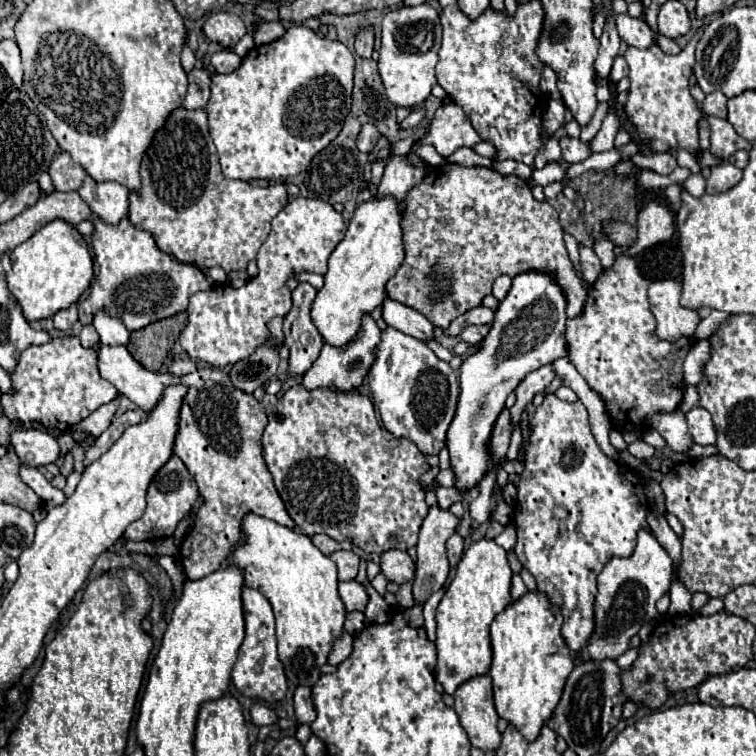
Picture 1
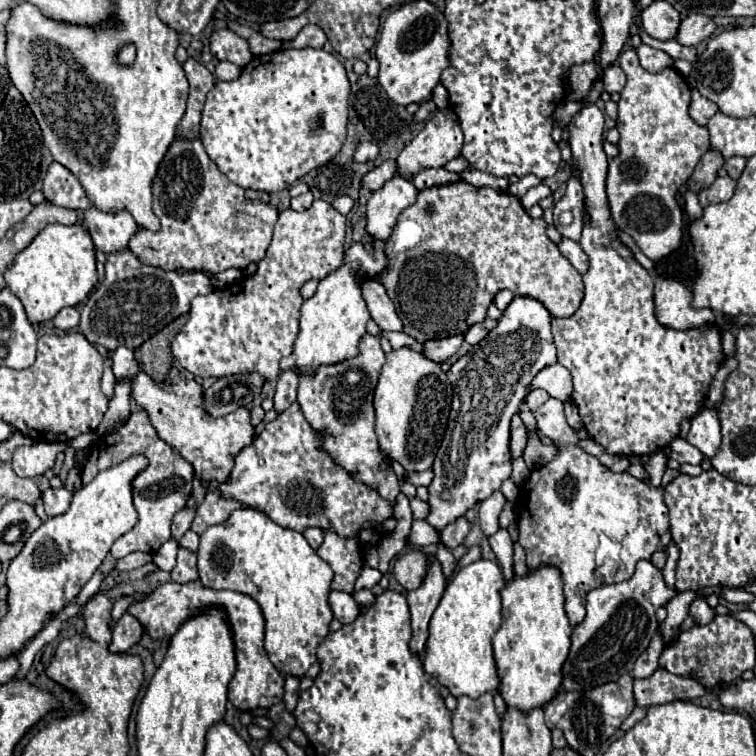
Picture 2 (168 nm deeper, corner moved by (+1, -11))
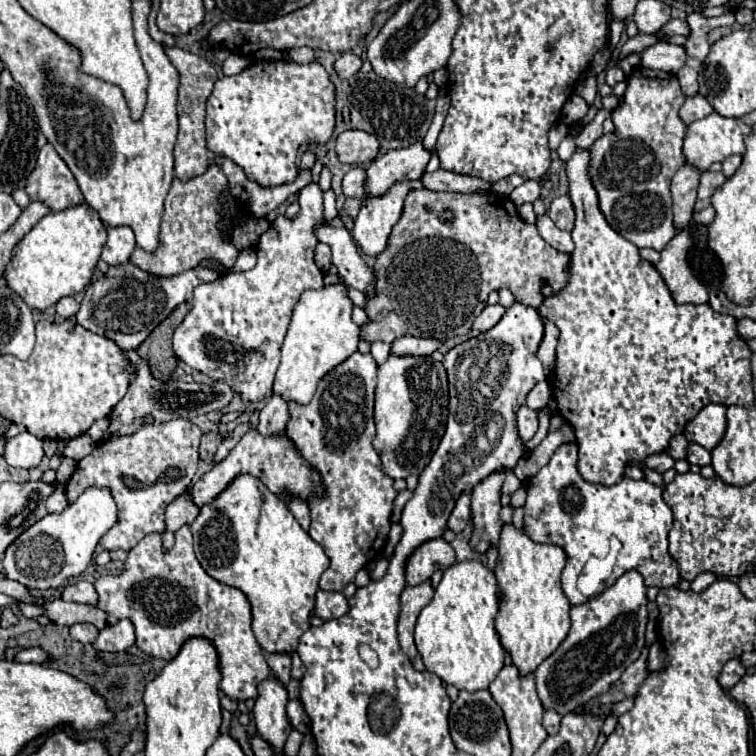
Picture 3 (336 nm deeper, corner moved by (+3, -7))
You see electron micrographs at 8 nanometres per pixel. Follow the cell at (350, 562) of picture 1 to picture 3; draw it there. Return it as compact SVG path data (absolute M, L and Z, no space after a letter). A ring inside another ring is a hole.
M356 351L352 357L348 357L344 363L340 363L320 379L318 389L308 405L298 405L296 401L290 403L290 421L286 425L288 437L294 441L302 457L318 467L326 483L326 495L322 499L310 499L310 537L320 543L330 557L330 567L320 577L320 589L324 591L342 591L348 583L352 583L356 573L382 553L390 531L392 505L398 491L392 487L394 479L386 475L382 461L372 447L372 439L376 433L372 419L374 387L376 361L370 353L362 355L360 351Z

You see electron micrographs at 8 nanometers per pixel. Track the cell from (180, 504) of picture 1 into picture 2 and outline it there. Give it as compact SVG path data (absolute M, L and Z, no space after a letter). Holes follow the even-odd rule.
M144 409L132 413L118 431L94 441L88 461L82 469L82 485L88 485L102 469L110 469L132 455L144 455L148 459L148 467L140 471L138 479L132 479L132 501L138 511L138 523L120 539L116 539L116 543L110 549L110 555L114 559L126 557L132 551L156 553L158 547L170 539L170 523L174 513L186 507L186 501L192 493L192 465L186 459L182 459L172 445L164 443L156 435L156 429L152 427Z

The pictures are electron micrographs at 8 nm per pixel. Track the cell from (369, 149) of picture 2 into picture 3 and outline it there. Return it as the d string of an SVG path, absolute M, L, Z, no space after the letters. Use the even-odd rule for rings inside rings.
M344 131L336 139L336 153L340 163L368 165L378 153L378 139L366 131Z

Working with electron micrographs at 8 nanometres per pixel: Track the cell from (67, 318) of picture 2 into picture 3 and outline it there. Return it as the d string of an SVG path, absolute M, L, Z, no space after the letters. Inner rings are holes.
M62 297L58 303L56 303L56 313L62 317L62 319L70 319L78 313L78 303L74 297Z

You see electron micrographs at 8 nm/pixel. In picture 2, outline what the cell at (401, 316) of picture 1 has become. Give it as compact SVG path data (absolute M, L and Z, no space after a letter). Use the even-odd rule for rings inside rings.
M364 279L364 283L360 283L360 289L368 305L370 317L378 323L378 327L382 331L402 331L402 321L398 319L396 309L386 295L386 289L380 279Z

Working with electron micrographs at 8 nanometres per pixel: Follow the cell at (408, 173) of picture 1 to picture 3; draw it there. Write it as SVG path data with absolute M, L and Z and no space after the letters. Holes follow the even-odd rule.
M420 181L394 183L388 193L380 197L368 197L362 203L352 237L364 255L376 257L386 249L388 235L394 223L400 219L404 199L412 189L424 189L424 185Z

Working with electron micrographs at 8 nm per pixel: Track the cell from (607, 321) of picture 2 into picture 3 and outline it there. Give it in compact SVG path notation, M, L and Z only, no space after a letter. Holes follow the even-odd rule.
M576 149L574 155L566 161L566 173L568 173L568 181L570 181L570 197L576 209L576 227L572 229L572 239L574 239L574 253L572 253L572 271L570 271L570 281L568 285L556 295L556 297L548 297L542 307L540 307L540 315L548 321L552 321L558 331L560 331L560 339L558 339L558 349L556 349L556 369L550 381L552 385L552 397L556 401L558 413L572 425L574 433L576 433L576 445L578 445L578 471L580 475L590 481L590 483L602 483L602 485L614 485L618 483L618 479L624 477L624 469L626 465L630 465L632 461L644 461L648 455L652 453L662 453L668 447L668 441L676 435L682 433L684 427L698 415L698 411L702 407L706 407L708 403L720 403L720 405L744 405L750 407L750 403L754 401L754 393L752 393L752 379L750 379L750 355L752 351L746 347L744 339L738 339L736 333L736 319L730 315L718 315L708 303L704 305L676 305L664 279L658 275L658 271L654 269L654 265L650 265L648 261L642 261L638 255L638 247L624 239L622 235L618 235L608 221L604 219L600 205L598 205L598 193L592 185L592 179L588 175L588 167L590 167L590 149Z

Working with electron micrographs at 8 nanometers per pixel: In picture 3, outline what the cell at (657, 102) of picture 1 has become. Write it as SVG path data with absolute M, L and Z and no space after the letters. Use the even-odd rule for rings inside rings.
M636 67L626 79L626 93L622 103L612 111L610 119L614 121L614 133L600 137L592 147L590 161L590 177L598 191L600 211L612 229L616 229L622 237L632 241L638 249L650 247L662 251L666 243L676 235L674 227L674 211L670 197L670 181L674 173L686 163L682 153L684 137L688 133L688 125L680 119L678 109L684 103L686 95L680 89L678 77L668 71L654 71L646 67Z

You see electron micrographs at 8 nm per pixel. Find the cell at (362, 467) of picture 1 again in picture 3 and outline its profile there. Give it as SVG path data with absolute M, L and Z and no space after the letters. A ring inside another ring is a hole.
M250 429L238 445L230 451L230 455L214 465L192 489L190 489L190 499L202 507L212 503L238 475L254 475L258 477L280 501L288 503L290 499L300 499L300 501L310 501L316 497L324 495L324 481L322 475L316 467L312 467L304 457L300 457L300 451L296 449L294 441L286 435L286 431L276 433L276 435L262 435L256 429Z

